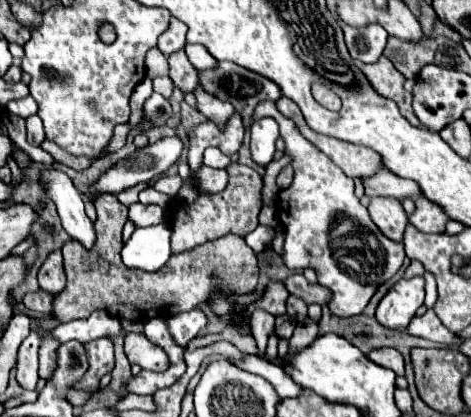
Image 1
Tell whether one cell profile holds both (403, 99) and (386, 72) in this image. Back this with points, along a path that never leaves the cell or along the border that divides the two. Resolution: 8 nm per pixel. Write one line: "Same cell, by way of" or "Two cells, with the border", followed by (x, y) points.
Same cell, by way of (400, 96)

